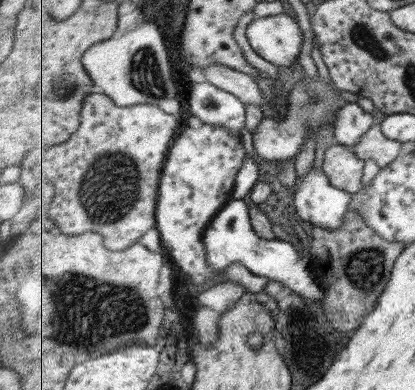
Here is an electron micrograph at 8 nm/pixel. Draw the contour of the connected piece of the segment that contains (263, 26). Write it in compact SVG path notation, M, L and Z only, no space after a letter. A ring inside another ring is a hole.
M287 10L277 16L254 18L245 35L257 55L277 66L293 68L305 44L299 22Z

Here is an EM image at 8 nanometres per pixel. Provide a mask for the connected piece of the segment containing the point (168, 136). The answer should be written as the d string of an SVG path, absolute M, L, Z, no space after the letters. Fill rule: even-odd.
M91 93L82 108L82 122L80 129L67 142L49 148L35 148L22 156L19 162L20 174L18 183L23 187L23 200L32 186L50 184L55 189L55 200L51 204L49 220L58 224L58 228L68 236L79 236L87 232L97 232L106 238L107 248L112 251L127 251L133 244L140 243L140 239L156 228L155 210L157 196L159 196L159 182L161 172L170 154L171 142L179 122L175 116L166 114L153 104L136 104L129 107L119 106L105 93ZM101 152L129 152L121 154L121 162L99 162L101 158L115 156L115 154L101 154Z

